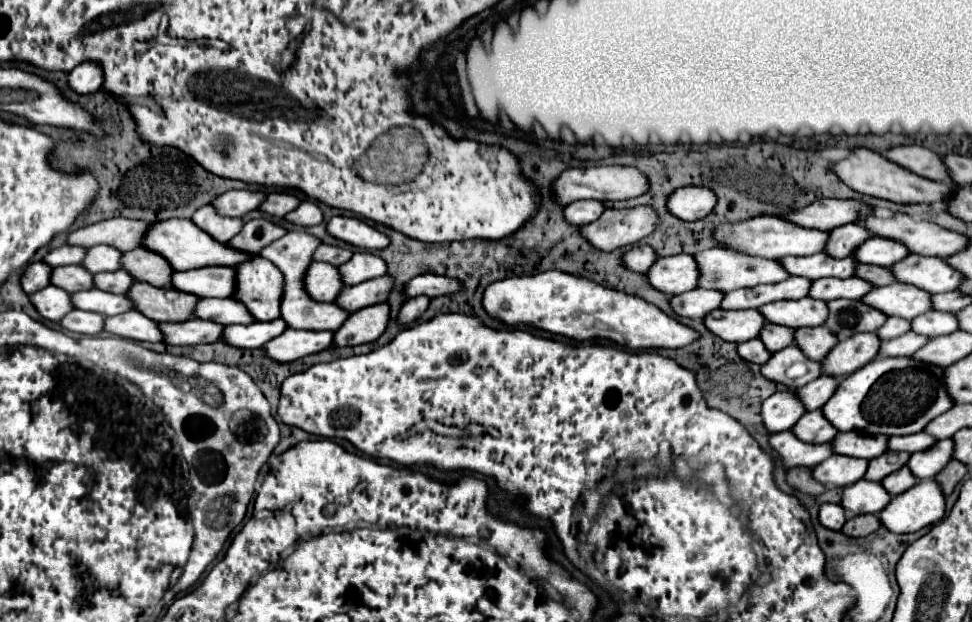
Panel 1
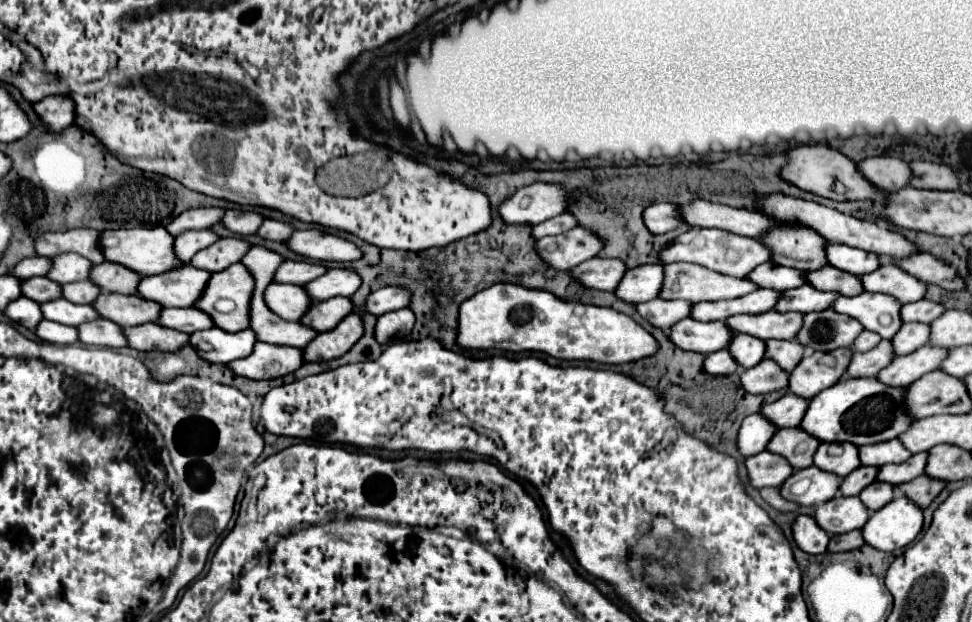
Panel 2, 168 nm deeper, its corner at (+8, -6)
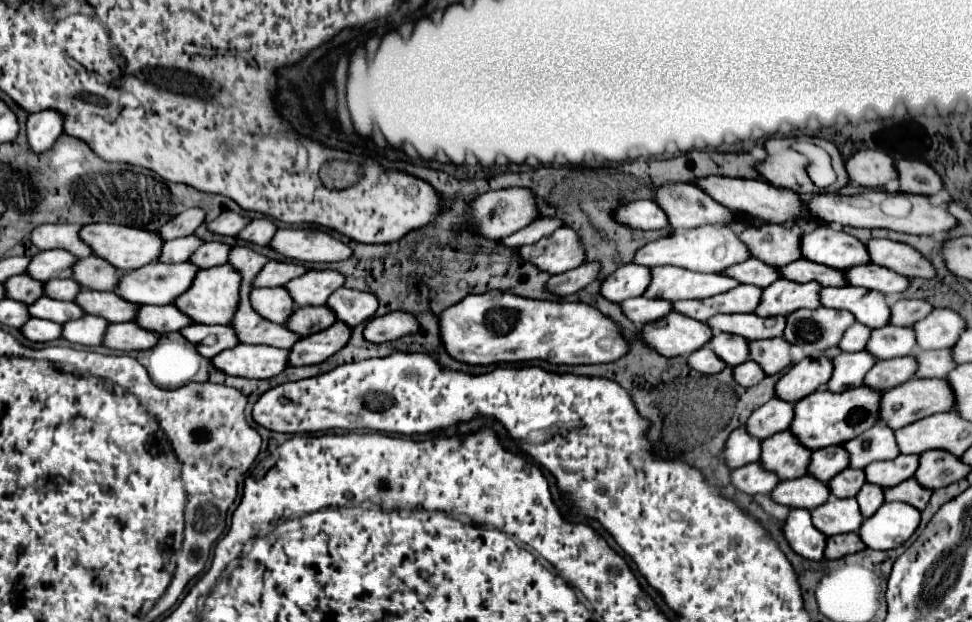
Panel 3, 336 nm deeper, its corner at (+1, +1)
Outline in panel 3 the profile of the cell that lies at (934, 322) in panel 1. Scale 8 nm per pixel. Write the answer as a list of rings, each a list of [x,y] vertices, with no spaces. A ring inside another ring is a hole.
[[[883,326],[871,330],[871,338],[865,346],[865,350],[877,360],[909,356],[913,348],[915,348],[913,328],[899,328],[899,326]]]

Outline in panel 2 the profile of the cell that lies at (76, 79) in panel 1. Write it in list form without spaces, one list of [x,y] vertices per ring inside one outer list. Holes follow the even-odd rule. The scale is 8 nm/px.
[[[48,95],[34,105],[34,111],[52,131],[60,131],[74,121],[74,101],[68,95]]]

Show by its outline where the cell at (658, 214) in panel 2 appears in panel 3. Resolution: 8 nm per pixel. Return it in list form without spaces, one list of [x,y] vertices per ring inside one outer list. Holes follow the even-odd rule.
[[[635,200],[615,210],[615,222],[623,222],[633,230],[661,230],[667,226],[667,216],[651,200]]]

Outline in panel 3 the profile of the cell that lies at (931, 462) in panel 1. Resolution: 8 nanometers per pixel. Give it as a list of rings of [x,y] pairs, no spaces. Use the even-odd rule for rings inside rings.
[[[909,454],[909,456],[897,456],[893,460],[883,460],[883,462],[871,462],[865,468],[865,478],[871,484],[877,484],[881,488],[897,486],[903,480],[911,478],[919,466],[919,456]]]

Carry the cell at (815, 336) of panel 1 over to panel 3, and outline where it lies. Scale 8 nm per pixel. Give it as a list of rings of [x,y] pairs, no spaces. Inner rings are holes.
[[[769,338],[749,344],[749,360],[759,362],[767,376],[781,372],[791,364],[789,344],[783,338]]]

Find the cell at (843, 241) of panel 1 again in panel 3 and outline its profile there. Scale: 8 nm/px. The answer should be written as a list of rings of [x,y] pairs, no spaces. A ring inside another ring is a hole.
[[[759,224],[739,232],[739,240],[757,258],[769,266],[785,266],[801,258],[801,228],[797,224]]]

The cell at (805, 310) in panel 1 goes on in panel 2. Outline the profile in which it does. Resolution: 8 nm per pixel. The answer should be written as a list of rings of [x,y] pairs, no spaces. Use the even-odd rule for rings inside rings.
[[[760,313],[756,317],[736,315],[728,317],[726,323],[734,333],[748,333],[758,339],[794,339],[804,321],[804,313]]]

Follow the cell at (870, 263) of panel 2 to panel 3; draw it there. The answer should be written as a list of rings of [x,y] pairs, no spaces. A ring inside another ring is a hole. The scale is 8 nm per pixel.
[[[817,226],[801,238],[801,256],[815,264],[845,270],[851,266],[867,264],[867,248],[853,236],[833,230],[831,226]]]

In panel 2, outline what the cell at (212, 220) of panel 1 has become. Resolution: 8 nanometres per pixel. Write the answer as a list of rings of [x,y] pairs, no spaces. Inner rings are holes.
[[[190,229],[190,231],[180,233],[180,237],[176,237],[176,249],[174,249],[174,251],[176,251],[176,255],[178,255],[180,261],[190,263],[190,259],[192,259],[198,251],[210,247],[210,245],[216,243],[218,239],[220,239],[220,237],[218,237],[212,229],[202,229],[202,231]]]

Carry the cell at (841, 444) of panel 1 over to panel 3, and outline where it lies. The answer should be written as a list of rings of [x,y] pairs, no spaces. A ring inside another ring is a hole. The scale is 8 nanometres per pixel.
[[[827,446],[811,454],[807,474],[811,474],[813,478],[819,478],[821,482],[829,482],[835,474],[845,470],[847,464],[849,464],[847,452],[841,446]]]

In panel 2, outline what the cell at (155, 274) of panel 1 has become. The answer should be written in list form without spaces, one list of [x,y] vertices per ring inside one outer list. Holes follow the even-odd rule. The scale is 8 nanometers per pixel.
[[[110,261],[94,265],[90,281],[100,285],[102,291],[108,293],[124,293],[124,295],[136,295],[136,285],[140,283],[140,275],[132,273],[130,269],[124,269],[124,265],[112,265]]]

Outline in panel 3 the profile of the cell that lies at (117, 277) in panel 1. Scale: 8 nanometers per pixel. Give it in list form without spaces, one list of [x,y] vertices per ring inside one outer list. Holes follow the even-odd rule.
[[[51,280],[43,284],[45,296],[55,298],[55,300],[73,300],[73,296],[81,290],[81,286],[75,280]]]

